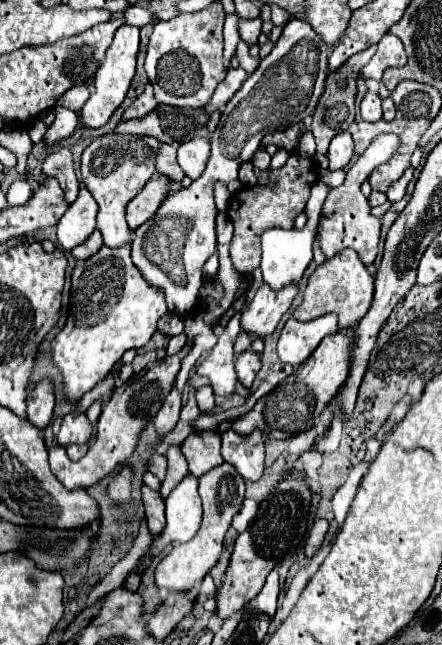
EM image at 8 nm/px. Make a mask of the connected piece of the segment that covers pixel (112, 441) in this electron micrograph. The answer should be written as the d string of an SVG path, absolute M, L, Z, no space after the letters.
M185 346L179 354L175 356L167 356L155 364L149 364L143 372L139 372L137 376L131 376L123 386L115 388L111 394L111 400L103 406L103 412L97 420L97 436L91 442L89 452L85 454L85 458L81 458L79 462L71 462L65 454L63 446L55 446L49 450L49 464L53 474L57 476L59 482L63 482L69 490L75 488L87 488L99 480L103 480L107 474L111 474L119 464L123 464L135 450L139 434L143 430L143 426L147 424L149 418L153 418L165 398L165 394L169 394L175 376L179 372L181 360L183 356L189 352L189 346Z

